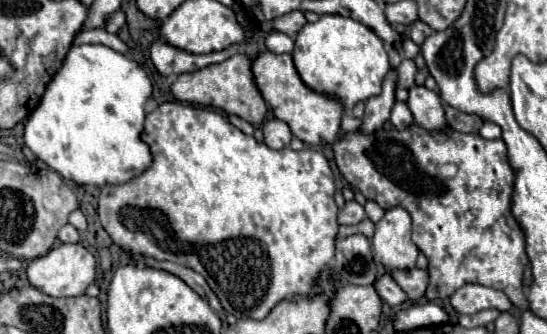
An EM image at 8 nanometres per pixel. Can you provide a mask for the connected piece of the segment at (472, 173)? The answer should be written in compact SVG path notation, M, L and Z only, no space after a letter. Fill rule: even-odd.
M412 122L404 130L394 130L388 126L372 134L362 134L358 130L346 132L344 138L338 138L332 148L338 170L352 188L358 188L364 194L366 200L378 202L384 210L402 206L410 212L412 242L428 258L428 300L448 298L464 284L482 284L502 290L518 310L528 310L528 300L522 286L528 256L524 248L524 234L510 212L514 170L506 162L506 144L502 140L484 140L478 134L462 134L450 126L430 132ZM448 162L456 164L458 172L454 178L442 180L436 168Z

